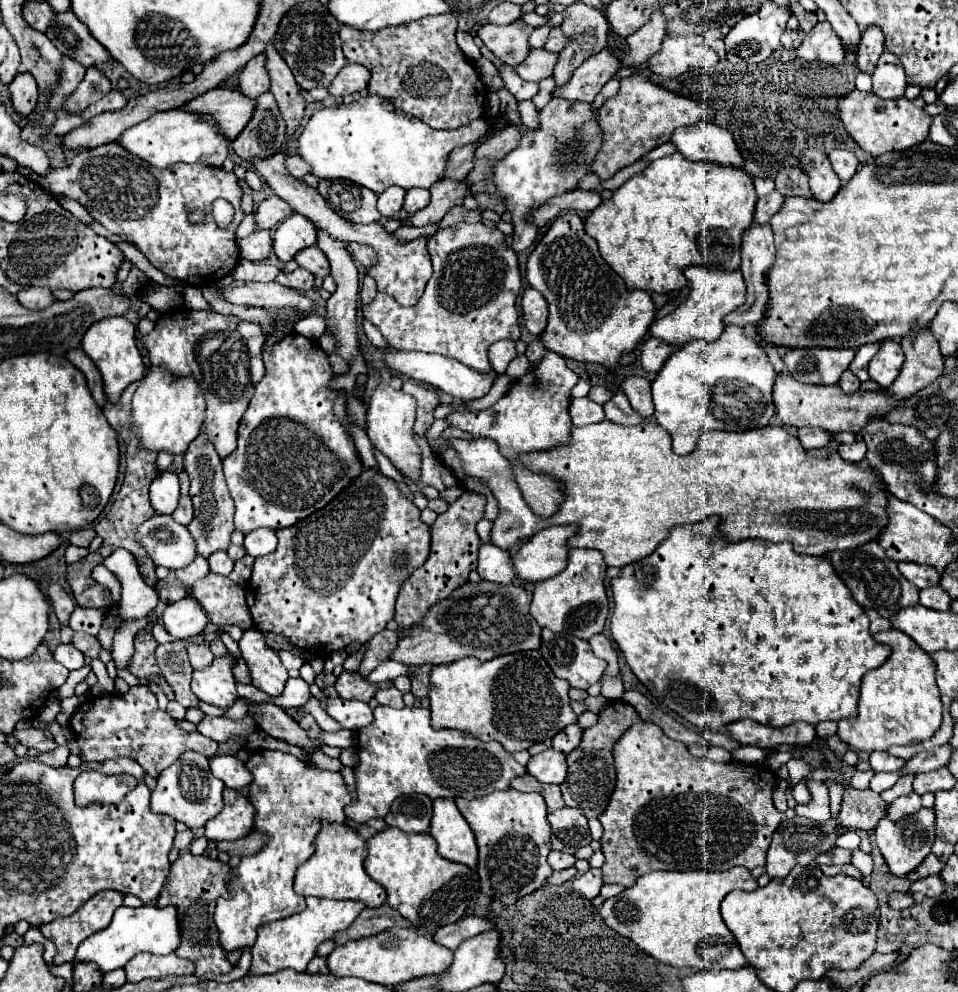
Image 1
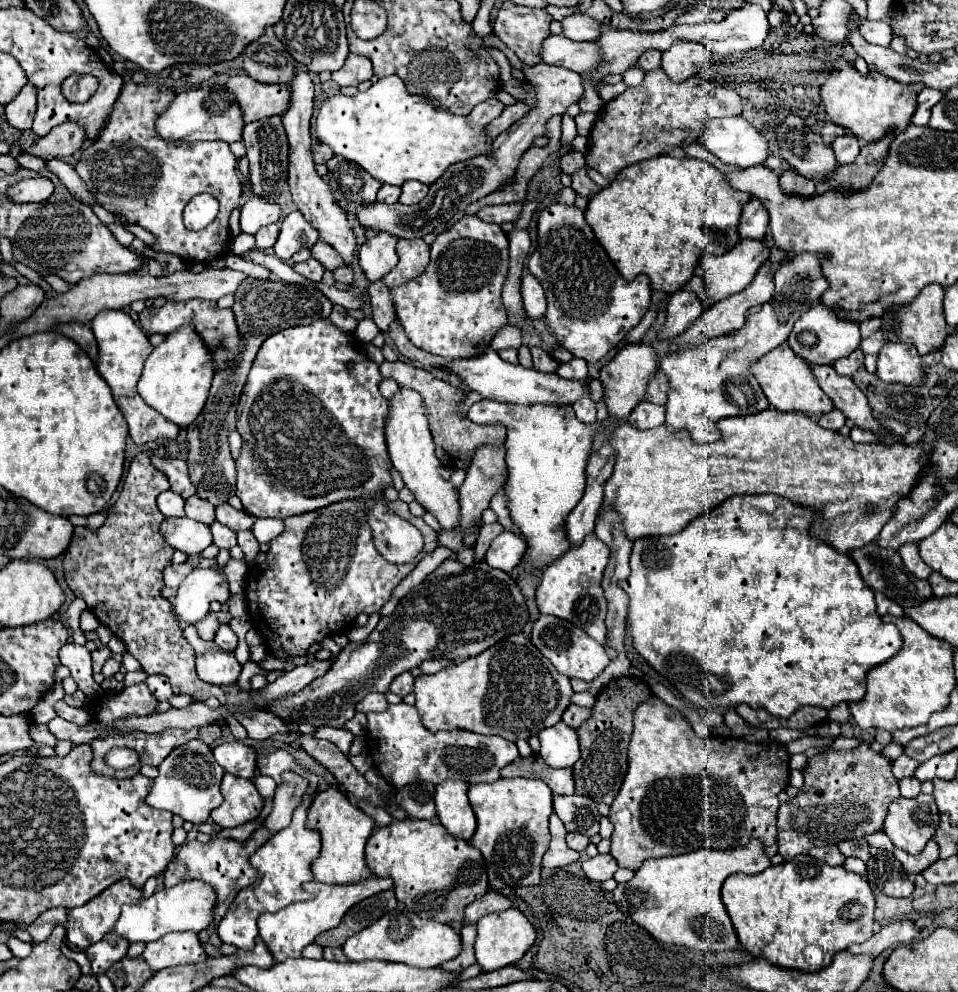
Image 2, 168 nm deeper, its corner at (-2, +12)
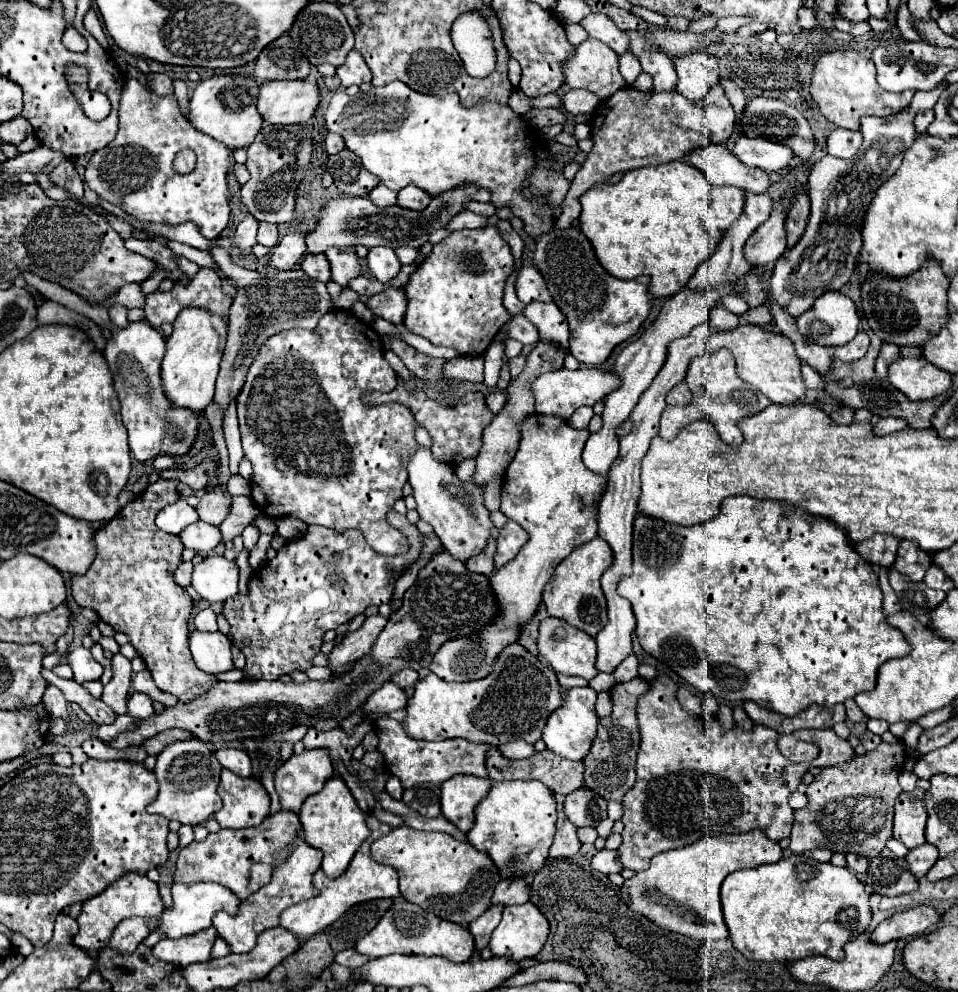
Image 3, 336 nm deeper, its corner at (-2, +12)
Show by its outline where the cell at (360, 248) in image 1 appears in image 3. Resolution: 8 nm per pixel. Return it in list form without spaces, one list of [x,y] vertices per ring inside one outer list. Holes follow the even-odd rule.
[[[382,246],[370,248],[370,252],[368,252],[368,266],[370,266],[372,274],[376,276],[376,280],[380,280],[380,282],[392,280],[400,272],[400,268],[402,268],[402,264],[396,258],[394,250],[382,248]]]

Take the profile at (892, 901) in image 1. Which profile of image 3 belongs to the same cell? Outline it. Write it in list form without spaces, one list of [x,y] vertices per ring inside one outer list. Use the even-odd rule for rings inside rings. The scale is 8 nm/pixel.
[[[884,850],[870,862],[864,884],[872,886],[872,892],[880,896],[900,896],[918,888],[918,880],[908,870],[904,858],[896,858],[890,850]]]

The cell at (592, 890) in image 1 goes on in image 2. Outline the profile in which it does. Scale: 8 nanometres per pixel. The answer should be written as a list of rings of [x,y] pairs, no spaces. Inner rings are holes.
[[[598,854],[594,858],[586,858],[582,862],[582,870],[590,880],[604,882],[614,876],[614,872],[618,870],[618,864],[610,854]]]

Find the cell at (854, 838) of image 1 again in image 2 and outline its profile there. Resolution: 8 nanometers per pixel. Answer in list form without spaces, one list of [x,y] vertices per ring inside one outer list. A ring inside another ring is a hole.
[[[879,831],[879,832],[874,832],[873,834],[865,836],[866,842],[868,844],[872,844],[872,846],[880,846],[880,848],[886,848],[888,852],[892,852],[892,842],[888,840],[888,836],[884,834],[884,832]]]

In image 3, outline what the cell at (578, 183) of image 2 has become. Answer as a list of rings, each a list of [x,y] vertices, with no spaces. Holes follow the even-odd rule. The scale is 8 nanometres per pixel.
[[[720,84],[712,86],[708,96],[700,102],[692,102],[678,92],[638,92],[628,86],[604,100],[592,114],[592,140],[594,148],[582,170],[572,180],[572,186],[562,202],[562,216],[556,220],[560,230],[568,228],[580,214],[578,198],[590,190],[596,182],[608,180],[618,172],[628,172],[642,166],[656,166],[662,162],[674,162],[684,158],[692,148],[700,148],[708,142],[726,142],[736,126],[736,114],[724,96]]]

